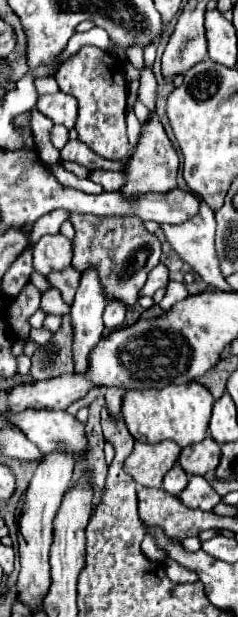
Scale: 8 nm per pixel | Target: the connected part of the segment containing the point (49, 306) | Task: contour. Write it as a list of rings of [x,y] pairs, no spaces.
[[[48,288],[46,292],[42,292],[42,304],[40,308],[46,314],[68,314],[70,312],[70,304],[64,302],[64,298],[60,296],[60,292],[56,288]]]

